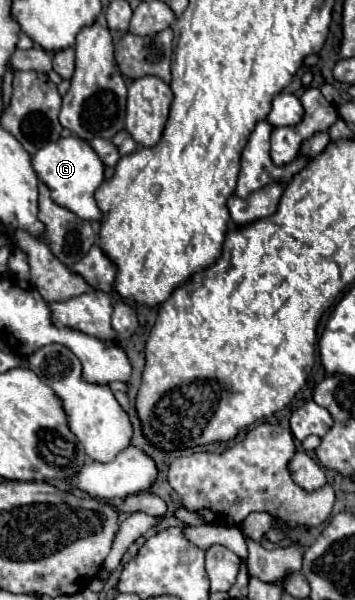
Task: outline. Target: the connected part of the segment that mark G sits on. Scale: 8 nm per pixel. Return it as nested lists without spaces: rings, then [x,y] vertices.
[[[68,136],[58,138],[58,142],[48,142],[42,150],[32,154],[32,166],[38,178],[50,188],[50,196],[58,206],[68,208],[88,222],[102,218],[102,212],[94,200],[94,190],[104,182],[104,164],[86,140]]]

